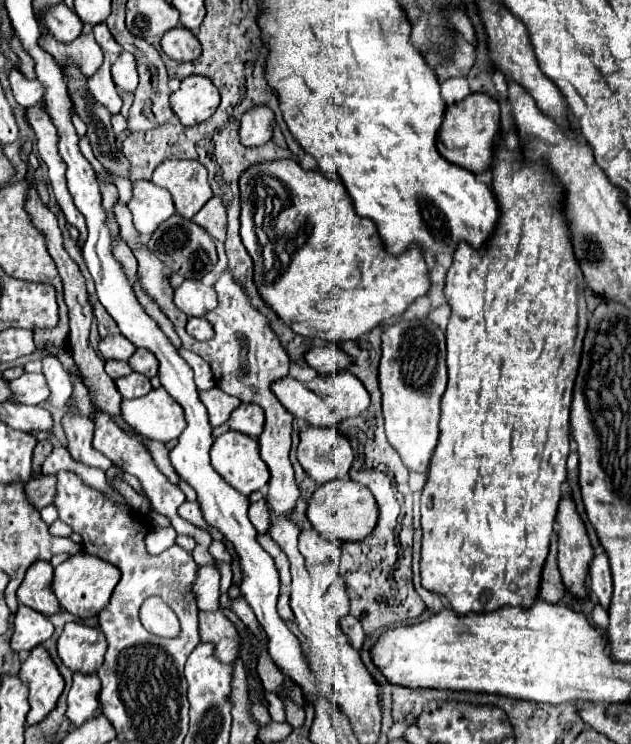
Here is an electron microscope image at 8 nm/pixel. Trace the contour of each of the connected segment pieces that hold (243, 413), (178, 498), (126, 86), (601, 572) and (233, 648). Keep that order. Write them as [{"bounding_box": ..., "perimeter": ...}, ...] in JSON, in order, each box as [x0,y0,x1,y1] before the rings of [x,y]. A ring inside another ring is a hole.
[{"bounding_box":[227,404,265,440],"perimeter":[[[239,404],[227,420],[229,430],[243,432],[255,440],[263,432],[263,424],[265,424],[265,414],[261,412],[261,406],[257,404]]]},{"bounding_box":[93,408,213,566],"perimeter":[[[95,408],[95,436],[93,436],[93,448],[99,450],[99,452],[103,452],[115,466],[119,466],[119,468],[123,468],[125,472],[137,476],[139,482],[141,482],[141,488],[145,490],[145,496],[149,498],[149,502],[151,502],[151,506],[153,506],[153,510],[159,514],[165,514],[178,534],[189,535],[195,539],[197,550],[194,550],[192,554],[195,562],[197,562],[199,566],[203,566],[203,564],[213,564],[213,557],[208,551],[213,541],[211,535],[181,518],[178,514],[179,506],[185,502],[185,494],[179,490],[179,486],[173,486],[173,484],[159,472],[159,468],[155,466],[153,458],[151,458],[151,454],[149,454],[147,448],[139,442],[139,438],[135,438],[135,436],[123,432],[123,430],[121,430],[107,414],[103,414],[99,408]]]},{"bounding_box":[111,52,137,92],"perimeter":[[[121,52],[115,64],[111,66],[113,82],[119,90],[133,92],[137,88],[137,70],[135,70],[135,58],[131,52]]]},{"bounding_box":[589,552,613,608],"perimeter":[[[605,552],[591,560],[589,574],[591,574],[591,592],[593,592],[593,596],[597,598],[597,602],[603,608],[609,608],[611,592],[613,592],[613,580],[611,580],[609,558],[607,558]]]},{"bounding_box":[199,612,239,662],"perimeter":[[[199,612],[199,636],[201,642],[215,646],[219,662],[232,662],[239,652],[239,635],[233,622],[221,612]]]}]

